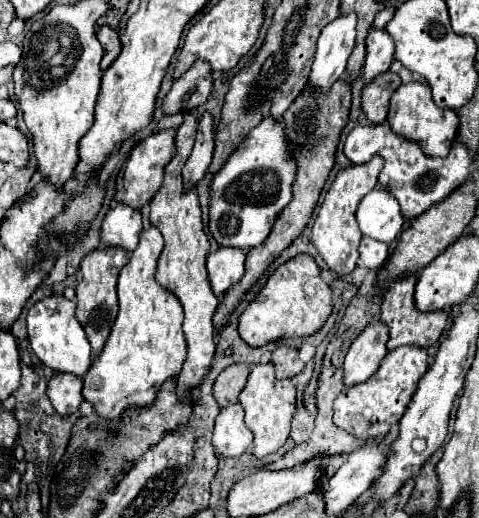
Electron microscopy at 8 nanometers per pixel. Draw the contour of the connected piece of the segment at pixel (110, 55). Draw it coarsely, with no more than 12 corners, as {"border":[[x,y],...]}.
{"border":[[110,26],[98,28],[106,70],[120,54],[120,36]]}

